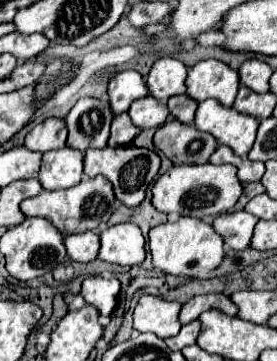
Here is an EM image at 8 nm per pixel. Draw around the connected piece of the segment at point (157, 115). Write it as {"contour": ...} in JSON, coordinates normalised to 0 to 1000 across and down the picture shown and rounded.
{"contour":[[[527,263],[513,274],[491,274],[477,291],[469,291],[469,330],[491,352],[505,357],[534,357],[534,352],[578,352],[599,341],[614,307],[606,296],[570,280],[563,269],[549,263]]]}

